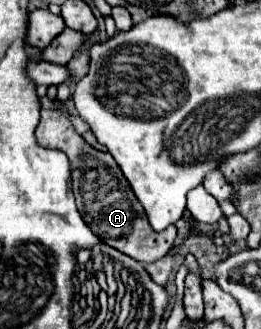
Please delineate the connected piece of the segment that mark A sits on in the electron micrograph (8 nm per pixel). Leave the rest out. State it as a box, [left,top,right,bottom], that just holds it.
[34,108,176,264]

